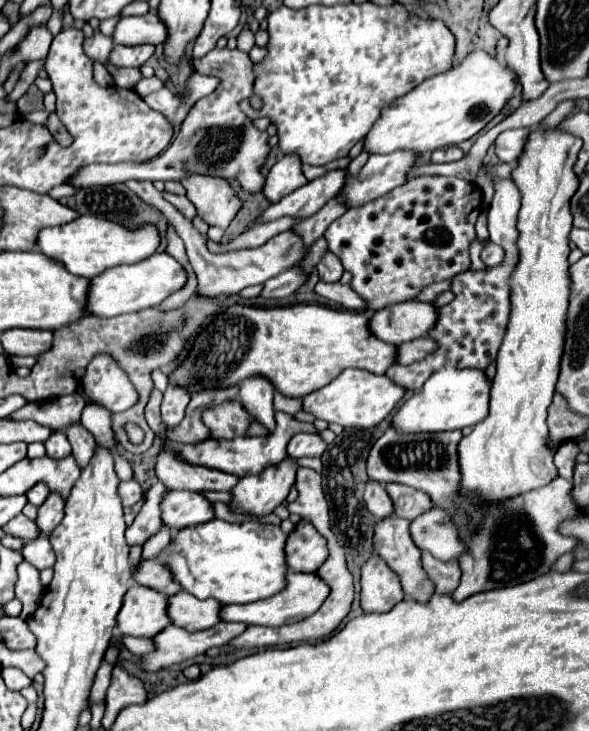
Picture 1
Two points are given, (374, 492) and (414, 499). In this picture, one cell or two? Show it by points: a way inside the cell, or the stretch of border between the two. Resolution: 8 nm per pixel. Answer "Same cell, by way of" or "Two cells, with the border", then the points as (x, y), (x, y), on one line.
Two cells, with the border (385, 484), (385, 489), (387, 490), (389, 497), (391, 497), (392, 499), (395, 512)

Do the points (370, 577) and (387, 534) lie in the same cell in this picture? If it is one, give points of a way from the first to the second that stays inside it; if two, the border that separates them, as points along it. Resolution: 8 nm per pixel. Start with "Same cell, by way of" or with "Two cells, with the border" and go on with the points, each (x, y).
Two cells, with the border (374, 554), (382, 557), (388, 563), (388, 566), (399, 575), (406, 598)

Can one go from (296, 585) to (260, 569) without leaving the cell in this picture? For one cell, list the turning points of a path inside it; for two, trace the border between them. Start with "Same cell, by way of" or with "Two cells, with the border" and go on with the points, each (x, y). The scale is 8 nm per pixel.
Two cells, with the border (224, 606), (254, 603), (255, 601), (279, 594), (287, 587), (287, 575), (290, 572)

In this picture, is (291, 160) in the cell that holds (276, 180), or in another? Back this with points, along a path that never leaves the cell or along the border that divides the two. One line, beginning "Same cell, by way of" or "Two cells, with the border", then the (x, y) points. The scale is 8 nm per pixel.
Same cell, by way of (275, 176)

